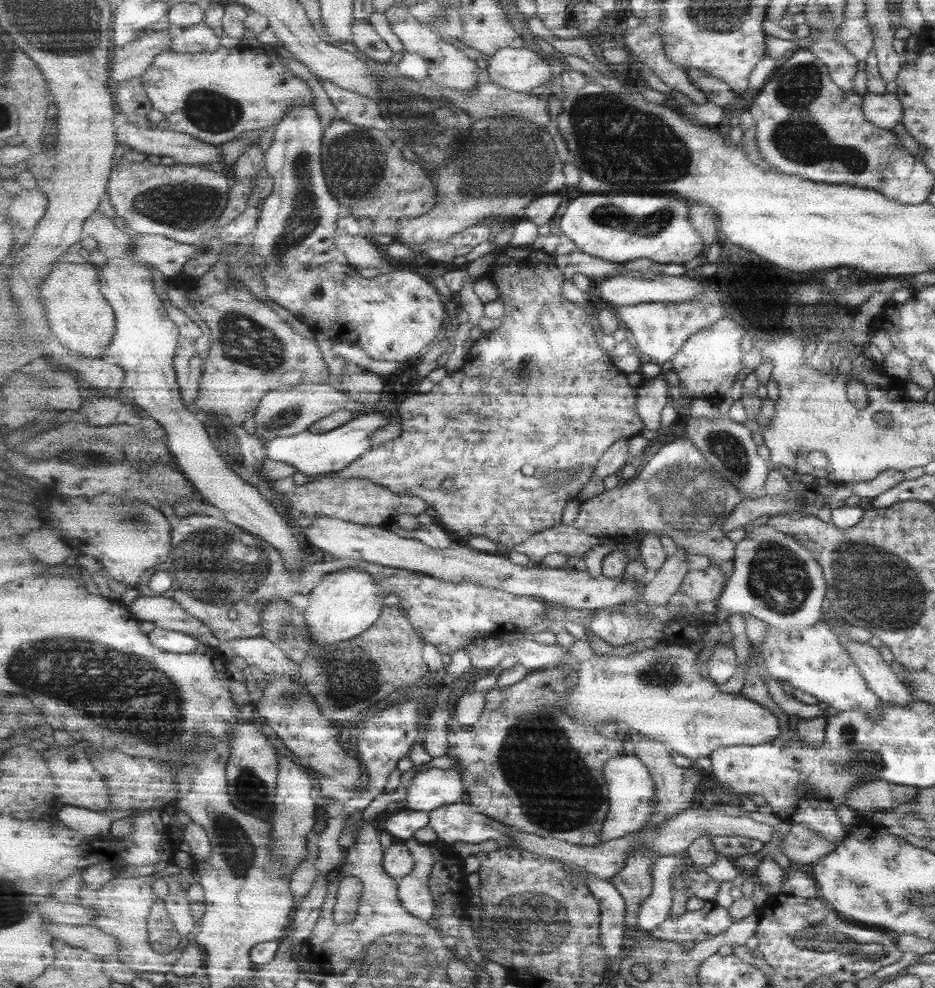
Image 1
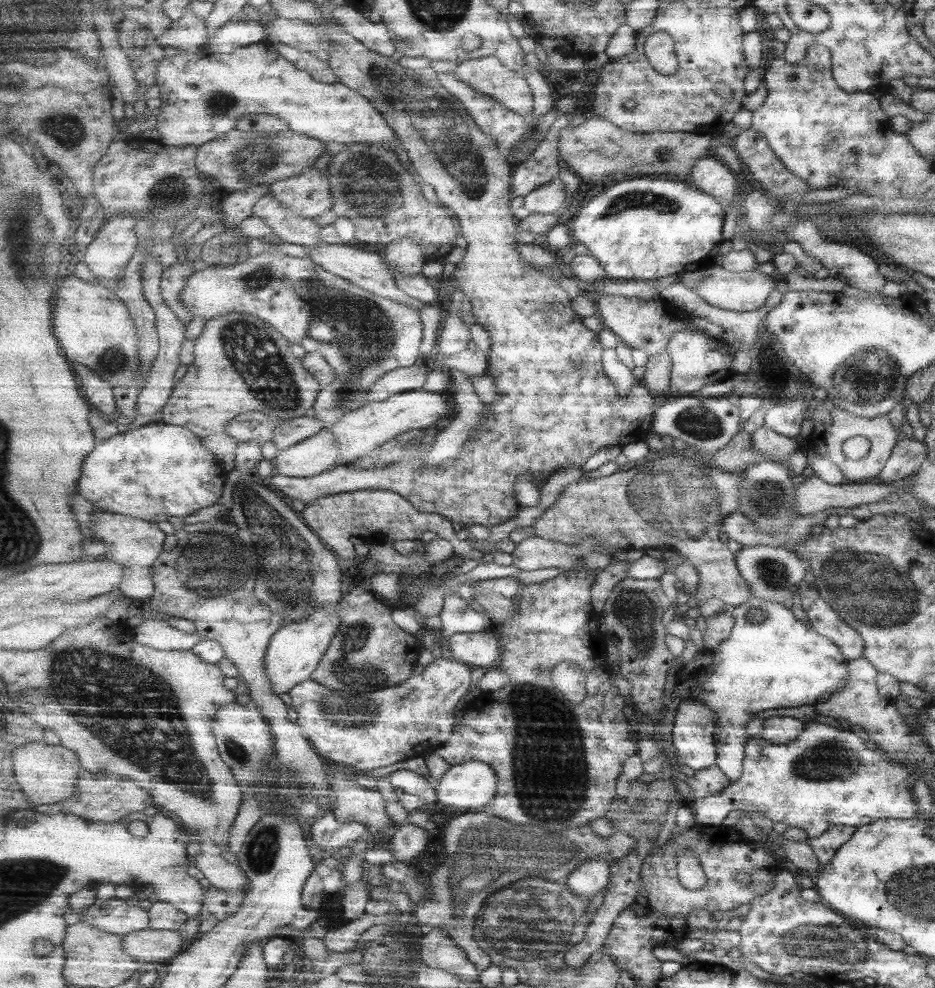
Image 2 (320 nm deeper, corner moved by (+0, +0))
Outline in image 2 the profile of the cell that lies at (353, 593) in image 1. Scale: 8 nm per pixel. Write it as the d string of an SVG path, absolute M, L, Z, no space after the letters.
M340 605L334 614L325 610L316 610L310 618L291 622L281 627L271 639L270 647L266 652L266 673L271 681L271 688L277 696L290 692L306 680L311 679L325 652L334 639L335 633L340 630Z

